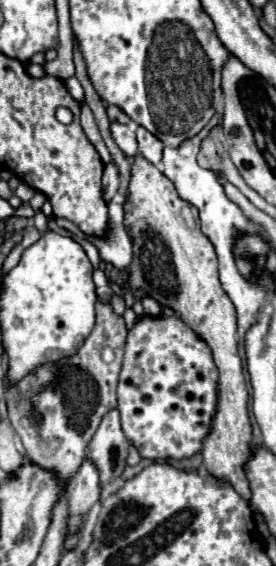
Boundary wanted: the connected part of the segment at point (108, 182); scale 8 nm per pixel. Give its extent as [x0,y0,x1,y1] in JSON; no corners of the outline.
[102,162,120,202]

